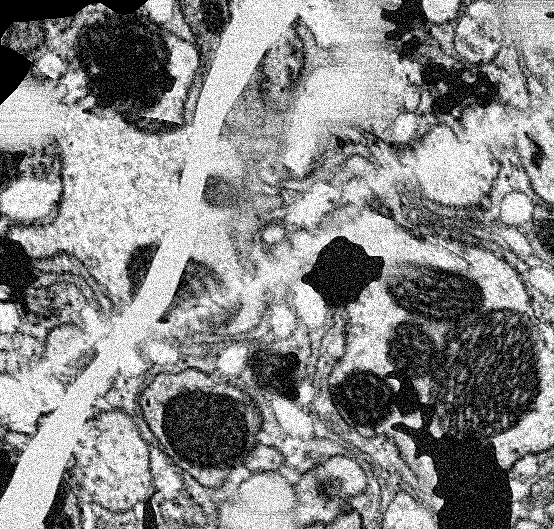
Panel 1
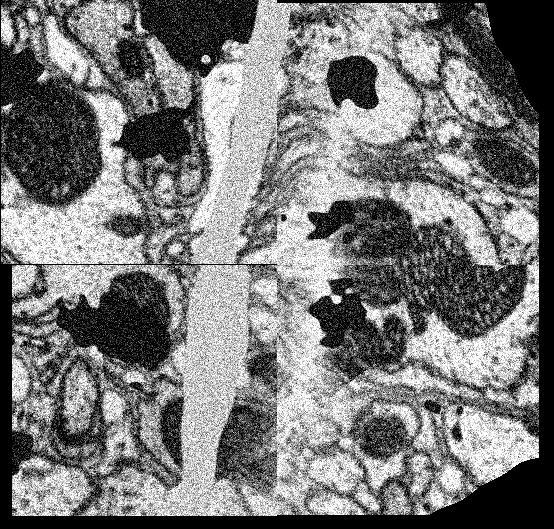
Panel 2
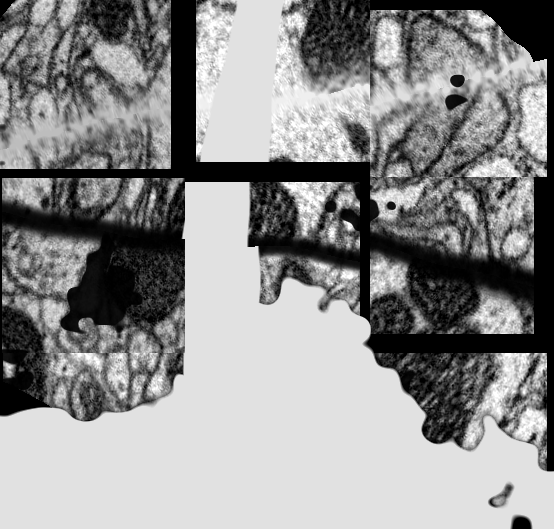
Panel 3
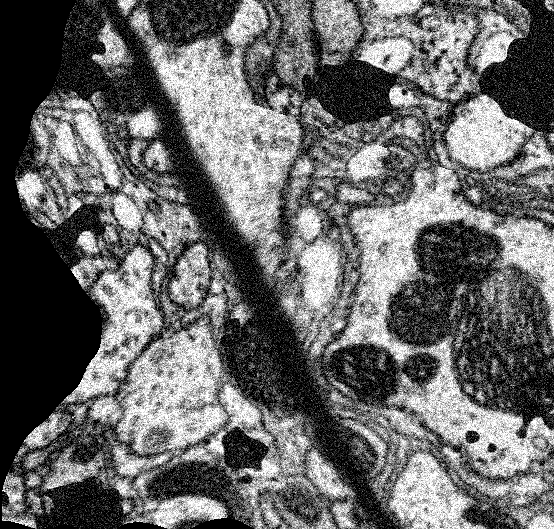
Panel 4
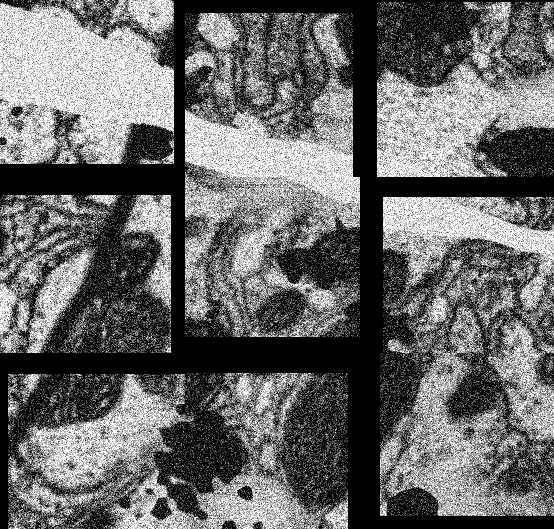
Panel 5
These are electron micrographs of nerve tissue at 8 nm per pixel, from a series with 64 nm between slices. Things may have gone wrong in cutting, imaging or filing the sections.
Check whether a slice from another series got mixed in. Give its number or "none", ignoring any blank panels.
none

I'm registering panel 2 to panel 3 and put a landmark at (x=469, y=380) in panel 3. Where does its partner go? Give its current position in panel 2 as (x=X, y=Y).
(x=448, y=255)

